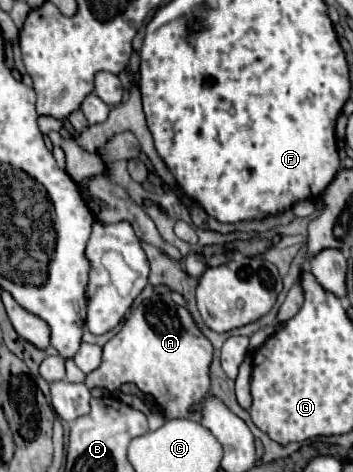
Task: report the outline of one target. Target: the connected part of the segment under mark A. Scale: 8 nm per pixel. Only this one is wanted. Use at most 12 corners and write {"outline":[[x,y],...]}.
{"outline":[[157,295],[85,385],[135,383],[165,419],[199,421],[211,343]]}

